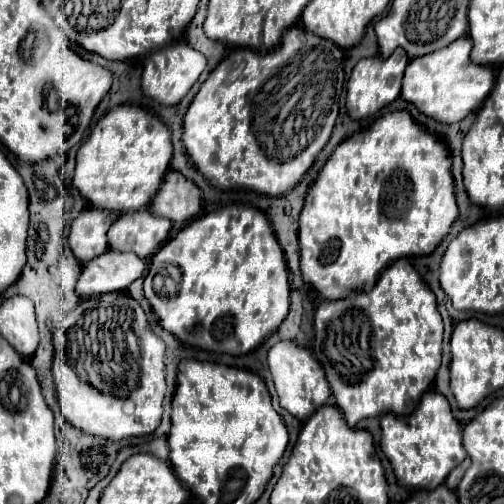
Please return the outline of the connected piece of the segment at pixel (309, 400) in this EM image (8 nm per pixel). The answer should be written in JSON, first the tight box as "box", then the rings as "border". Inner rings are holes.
{"box":[268,341,330,421],"border":[[[278,341],[268,353],[270,373],[274,377],[274,387],[278,393],[280,407],[286,409],[298,421],[306,421],[316,409],[324,407],[330,397],[330,387],[320,363],[310,355],[308,349],[294,345],[290,341]]]}

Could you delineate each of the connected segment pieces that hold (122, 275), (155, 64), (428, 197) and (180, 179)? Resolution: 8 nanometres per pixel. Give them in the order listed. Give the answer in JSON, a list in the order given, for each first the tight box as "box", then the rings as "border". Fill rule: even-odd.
[{"box":[76,251,146,299],"border":[[[106,251],[98,259],[92,259],[82,267],[82,275],[76,283],[76,293],[82,299],[104,295],[104,293],[120,293],[130,287],[146,269],[146,263],[138,259],[134,253],[116,253]]]},{"box":[142,43,206,105],"border":[[[172,43],[170,47],[164,47],[162,51],[148,55],[142,73],[142,93],[158,101],[160,105],[178,105],[192,89],[192,85],[198,81],[204,67],[206,57],[202,53],[194,51],[188,43]]]},{"box":[298,111,458,301],"border":[[[408,111],[382,115],[368,129],[354,133],[334,149],[306,195],[298,233],[302,277],[326,301],[344,299],[352,291],[370,291],[380,271],[396,259],[434,253],[456,217],[458,207],[446,145],[420,131]]]},{"box":[150,171,202,223],"border":[[[168,171],[150,209],[154,215],[166,217],[172,223],[188,223],[202,209],[200,189],[182,173]]]}]

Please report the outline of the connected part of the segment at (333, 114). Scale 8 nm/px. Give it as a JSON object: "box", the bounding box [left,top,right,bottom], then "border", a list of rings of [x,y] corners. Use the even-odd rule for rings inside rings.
{"box":[182,27,344,197],"border":[[[292,27],[290,31],[286,31],[286,35],[282,37],[282,43],[270,51],[270,55],[254,55],[254,51],[246,51],[246,49],[236,49],[232,51],[212,73],[210,77],[202,83],[198,95],[194,97],[190,109],[186,111],[184,117],[184,133],[182,133],[182,141],[186,147],[186,153],[190,157],[190,161],[196,165],[196,169],[210,181],[212,187],[216,189],[230,189],[230,187],[242,187],[242,189],[250,189],[254,193],[260,195],[268,195],[268,197],[280,197],[286,195],[290,189],[294,189],[304,173],[312,167],[312,163],[316,161],[316,155],[324,149],[324,145],[330,139],[334,121],[338,117],[338,99],[342,93],[342,83],[344,83],[344,69],[342,69],[342,61],[344,61],[344,51],[340,47],[336,47],[332,41],[320,39],[308,31],[304,31],[302,27]],[[230,69],[234,69],[238,75],[234,77],[232,83],[226,83],[226,77],[230,73]]]}

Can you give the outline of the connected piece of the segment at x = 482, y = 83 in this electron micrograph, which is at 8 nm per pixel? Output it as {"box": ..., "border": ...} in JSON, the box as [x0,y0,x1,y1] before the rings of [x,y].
{"box":[402,37,494,125],"border":[[[460,37],[442,51],[412,59],[406,67],[406,75],[402,81],[402,99],[412,103],[426,117],[446,125],[458,123],[468,113],[478,111],[478,107],[482,107],[486,95],[494,87],[494,73],[490,67],[476,67],[476,63],[472,63],[470,59],[470,51],[470,39]]]}

